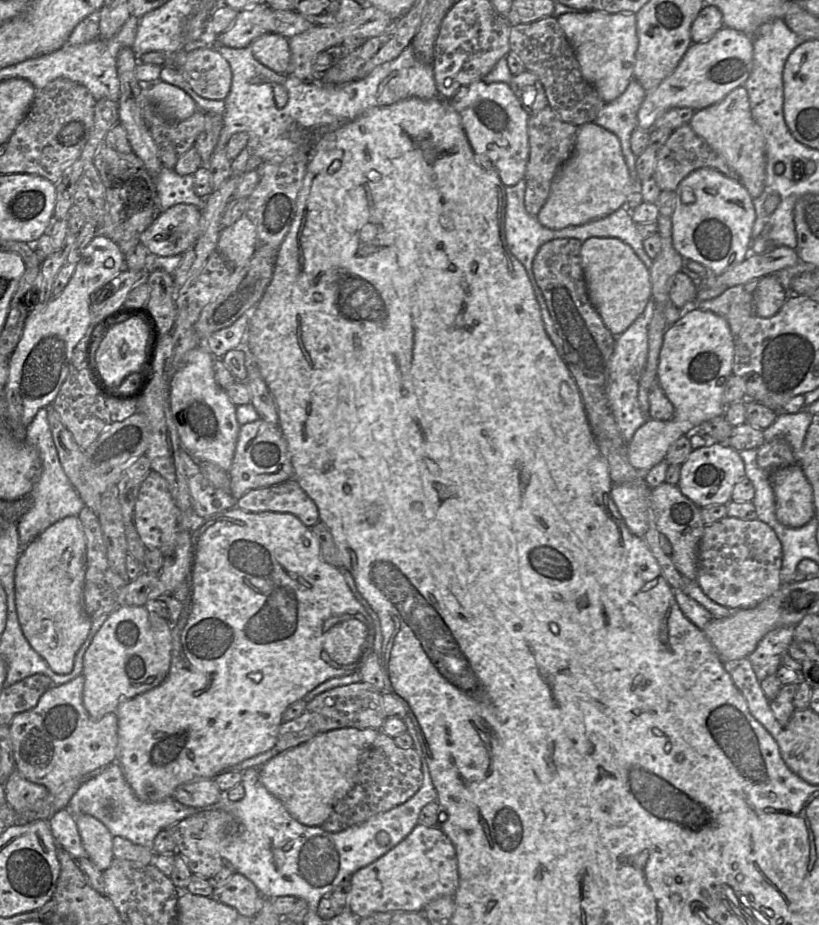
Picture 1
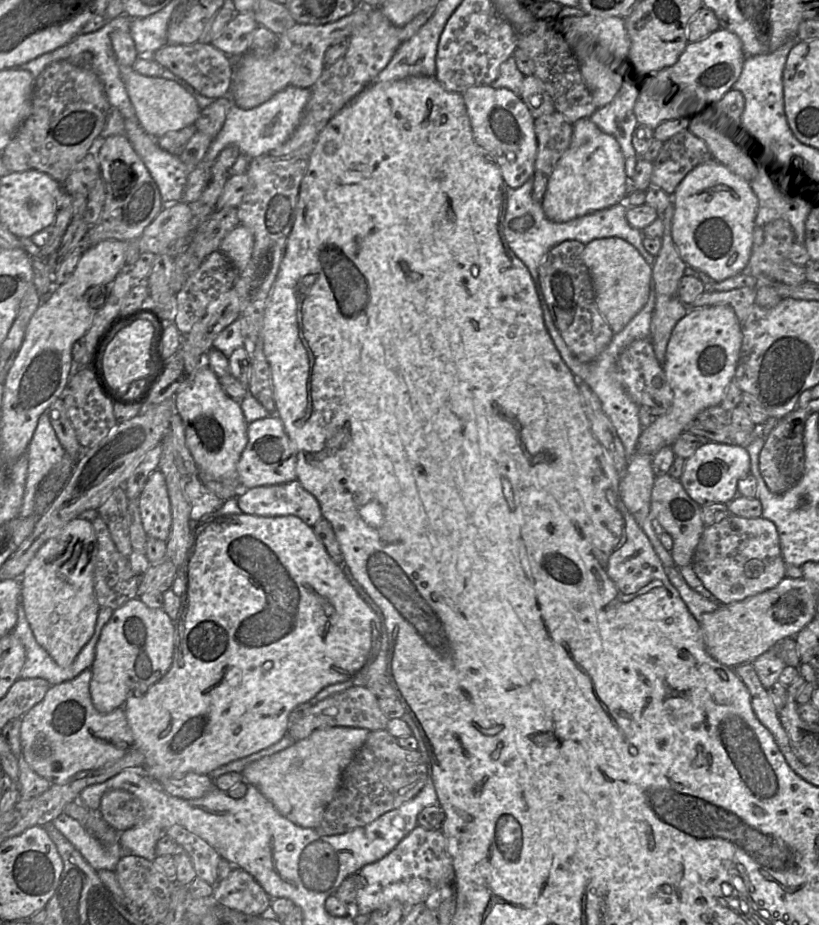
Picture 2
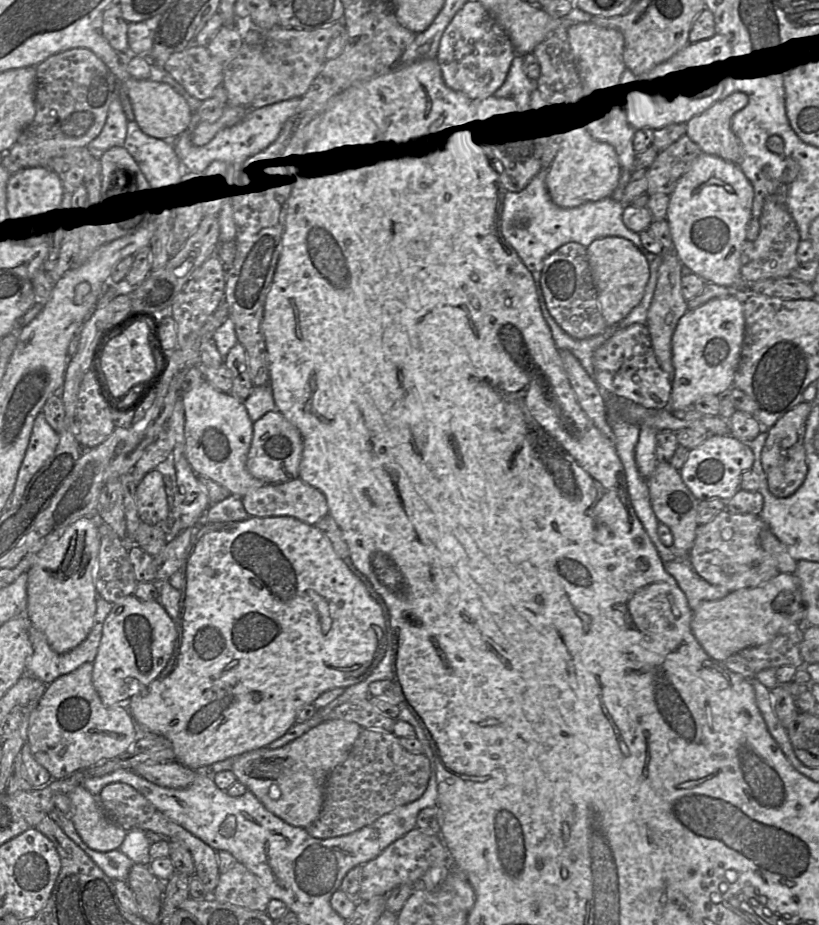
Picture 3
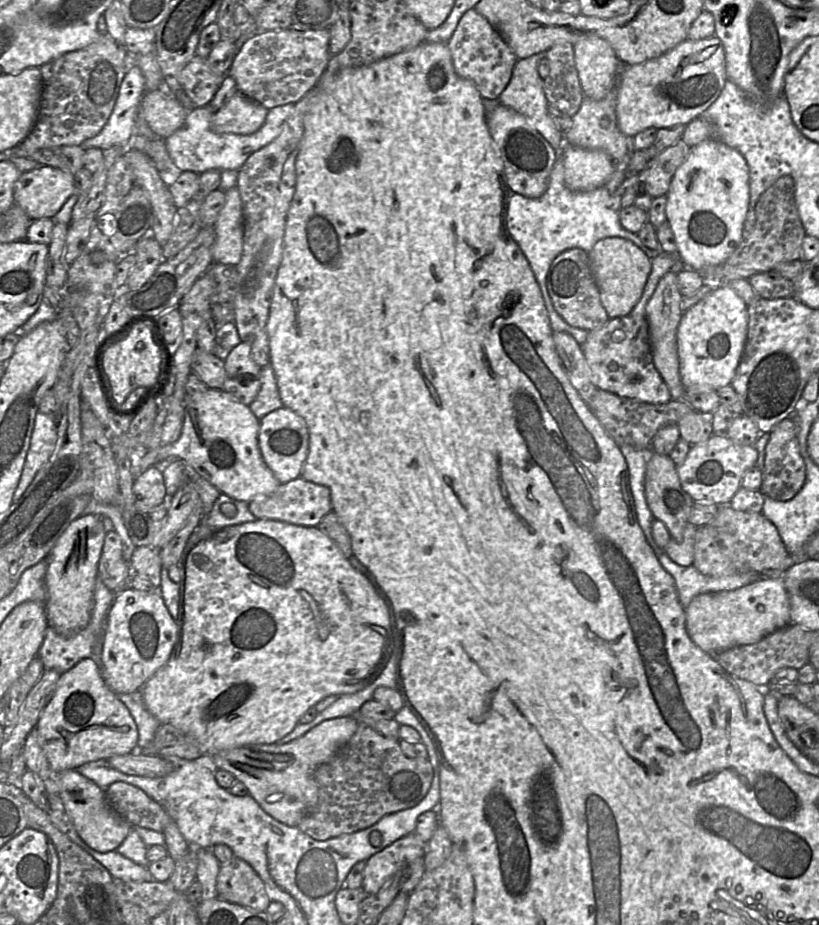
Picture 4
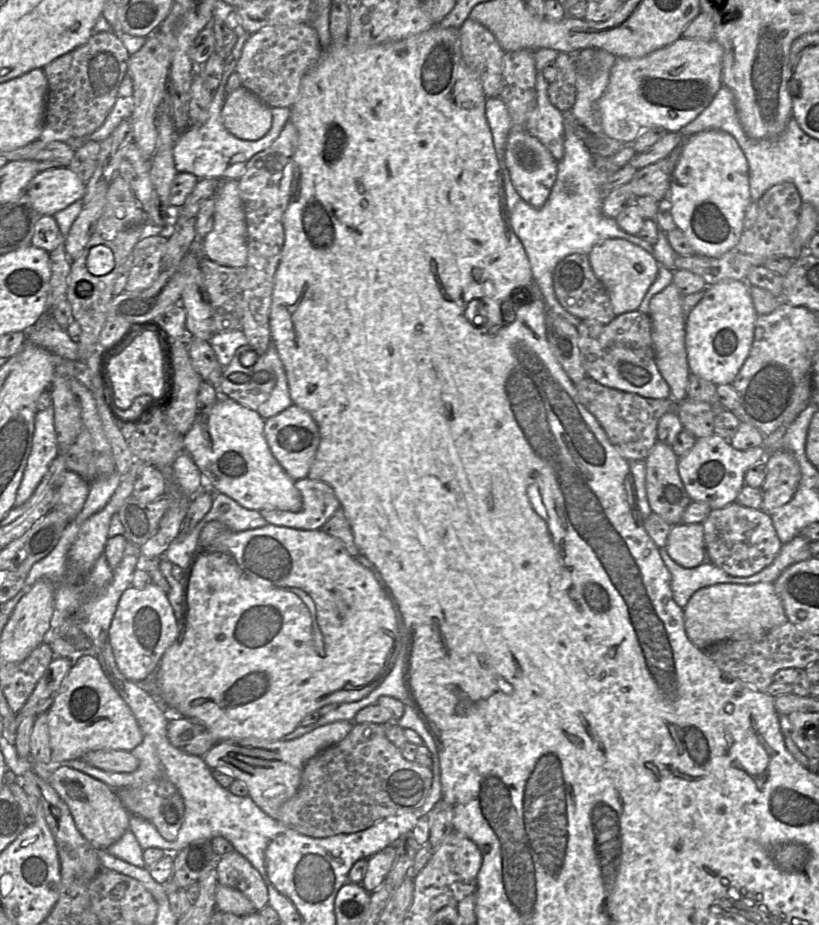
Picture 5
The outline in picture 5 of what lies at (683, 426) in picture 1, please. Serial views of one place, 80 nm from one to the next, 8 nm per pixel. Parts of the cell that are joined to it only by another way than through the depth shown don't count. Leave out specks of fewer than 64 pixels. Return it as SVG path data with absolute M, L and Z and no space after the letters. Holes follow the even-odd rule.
M745 280L708 285L704 297L686 318L685 346L690 374L716 385L732 384L750 352L757 316L750 285Z

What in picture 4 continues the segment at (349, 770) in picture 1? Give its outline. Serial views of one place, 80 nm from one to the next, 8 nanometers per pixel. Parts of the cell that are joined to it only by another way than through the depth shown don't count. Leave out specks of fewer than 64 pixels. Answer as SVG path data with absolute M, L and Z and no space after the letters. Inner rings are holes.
M338 717L321 722L301 737L285 744L248 745L221 751L212 757L214 769L226 770L245 784L260 807L274 819L292 827L297 827L303 817L311 813L318 804L318 787L314 779L316 768L331 760L356 733L359 722L355 717Z

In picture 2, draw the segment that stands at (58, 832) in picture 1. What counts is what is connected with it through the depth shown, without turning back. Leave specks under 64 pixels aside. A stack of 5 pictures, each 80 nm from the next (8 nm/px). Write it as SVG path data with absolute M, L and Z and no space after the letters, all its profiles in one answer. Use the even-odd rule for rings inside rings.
M61 813L52 824L95 870L105 869L114 872L123 856L119 843L103 846L78 821L65 813Z

